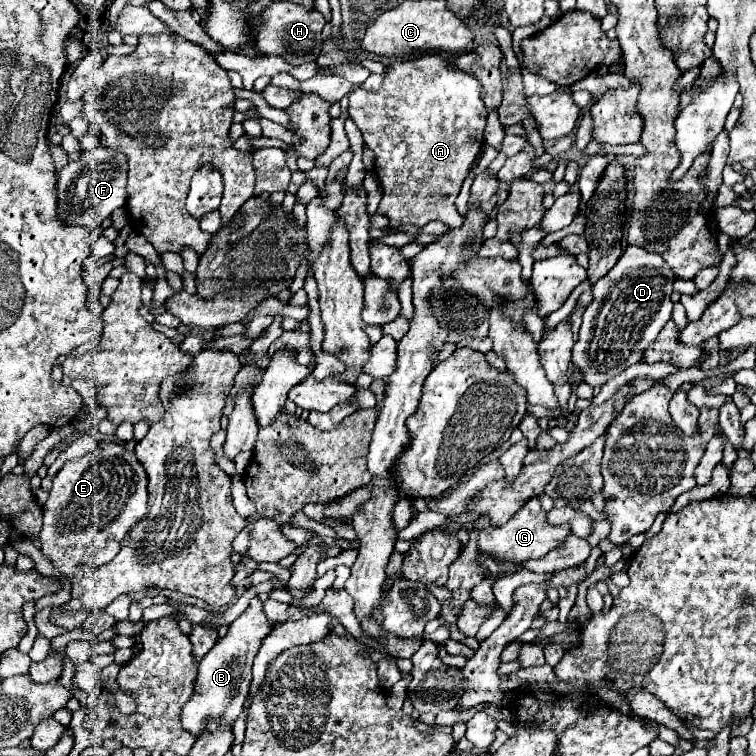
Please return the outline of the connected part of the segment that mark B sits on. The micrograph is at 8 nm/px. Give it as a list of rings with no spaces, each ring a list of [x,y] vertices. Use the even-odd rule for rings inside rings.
[[[252,598],[250,600],[250,606],[246,608],[246,612],[242,616],[238,616],[230,626],[228,626],[228,634],[224,638],[218,638],[218,642],[214,644],[214,648],[204,656],[204,660],[200,662],[200,668],[198,668],[198,676],[194,680],[194,690],[192,690],[192,696],[190,700],[182,706],[182,714],[180,714],[180,722],[182,722],[182,728],[188,730],[192,736],[202,736],[206,732],[206,726],[210,722],[218,722],[220,726],[230,726],[238,720],[240,712],[242,712],[242,706],[244,706],[244,700],[248,696],[248,684],[252,680],[252,660],[254,656],[258,654],[258,648],[262,644],[262,640],[270,634],[272,626],[268,622],[268,618],[264,616],[262,612],[262,602],[258,598]]]

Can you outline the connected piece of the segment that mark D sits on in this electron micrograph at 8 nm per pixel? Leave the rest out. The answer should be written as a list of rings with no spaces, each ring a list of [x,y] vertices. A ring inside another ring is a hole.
[[[630,244],[624,250],[624,254],[620,256],[620,260],[614,264],[614,268],[592,286],[594,300],[582,316],[582,326],[580,326],[580,332],[578,332],[578,340],[572,348],[572,364],[582,372],[582,380],[590,388],[600,388],[610,378],[622,374],[628,366],[642,362],[644,350],[656,342],[660,328],[670,320],[670,314],[672,314],[672,300],[670,300],[672,284],[674,284],[674,272],[664,262],[664,258],[660,258],[656,252],[648,252],[642,246]]]

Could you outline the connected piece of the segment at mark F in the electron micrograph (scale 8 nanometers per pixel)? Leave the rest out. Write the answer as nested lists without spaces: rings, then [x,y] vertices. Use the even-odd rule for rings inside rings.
[[[102,146],[84,152],[80,162],[68,162],[58,172],[56,180],[58,220],[66,226],[68,224],[80,224],[86,228],[100,226],[104,218],[108,218],[116,208],[122,208],[126,204],[126,172],[128,164],[124,156],[118,156],[116,152],[106,150]]]

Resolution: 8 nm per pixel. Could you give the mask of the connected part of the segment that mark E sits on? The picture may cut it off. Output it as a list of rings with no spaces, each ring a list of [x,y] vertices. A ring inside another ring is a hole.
[[[102,442],[102,444],[98,446],[98,452],[86,454],[84,458],[74,458],[74,460],[66,462],[66,464],[62,466],[62,470],[54,476],[54,484],[52,484],[52,488],[50,488],[50,496],[48,496],[48,500],[46,500],[46,504],[44,504],[44,514],[42,514],[42,518],[44,518],[44,526],[42,526],[42,532],[40,532],[42,552],[44,552],[44,556],[48,556],[48,558],[54,562],[54,566],[58,568],[60,574],[72,576],[72,574],[68,574],[66,568],[62,568],[62,558],[60,558],[60,554],[62,554],[62,550],[64,550],[64,548],[62,548],[64,544],[78,544],[78,542],[88,542],[88,544],[94,544],[94,542],[122,542],[122,540],[128,536],[128,532],[132,530],[132,526],[134,526],[136,522],[140,522],[142,516],[146,514],[146,504],[148,504],[148,474],[144,472],[144,466],[142,466],[140,460],[136,458],[136,452],[134,452],[134,450],[126,450],[124,444]]]

